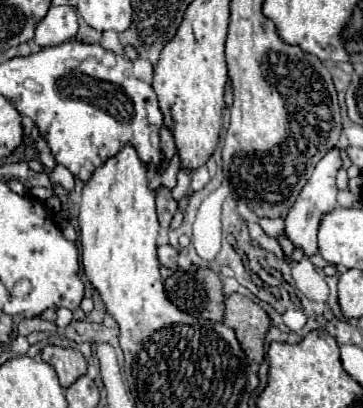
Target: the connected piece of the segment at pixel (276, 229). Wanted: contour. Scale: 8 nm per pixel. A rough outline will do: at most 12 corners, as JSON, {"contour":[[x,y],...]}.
{"contour":[[261,218],[259,224],[265,234],[279,238],[285,234],[281,218]]}

